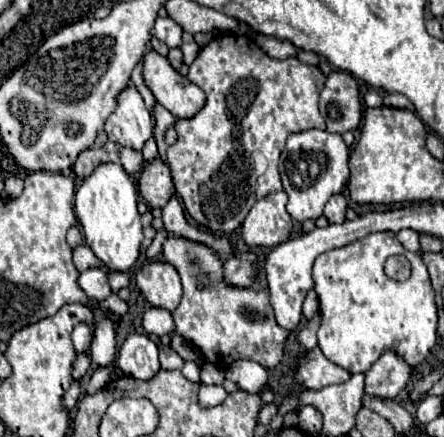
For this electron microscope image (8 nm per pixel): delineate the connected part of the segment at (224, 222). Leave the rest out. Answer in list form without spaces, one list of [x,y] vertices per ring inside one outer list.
[[[221,34],[217,36],[215,40],[211,40],[207,46],[203,46],[203,50],[199,52],[197,60],[189,66],[189,74],[187,78],[197,84],[205,94],[207,94],[207,104],[203,106],[203,110],[191,118],[191,120],[177,120],[175,124],[175,130],[179,134],[177,138],[177,144],[169,148],[167,152],[167,158],[169,158],[169,166],[171,166],[171,174],[173,174],[173,182],[175,182],[175,192],[177,196],[181,196],[183,200],[183,206],[185,210],[199,222],[203,224],[207,230],[211,232],[217,232],[217,234],[229,234],[233,232],[235,228],[239,228],[245,220],[245,216],[249,214],[249,210],[253,208],[253,204],[271,194],[271,192],[279,192],[281,190],[281,178],[279,178],[279,170],[277,170],[277,162],[279,162],[279,154],[281,150],[285,148],[285,140],[291,132],[299,132],[299,130],[311,130],[311,128],[325,128],[325,120],[323,116],[319,114],[319,108],[317,108],[317,102],[319,102],[319,92],[325,84],[325,76],[321,74],[321,70],[315,66],[311,68],[309,64],[303,64],[299,62],[297,58],[285,58],[285,60],[275,60],[271,56],[267,56],[253,40],[249,40],[247,36],[235,36],[235,34]]]

